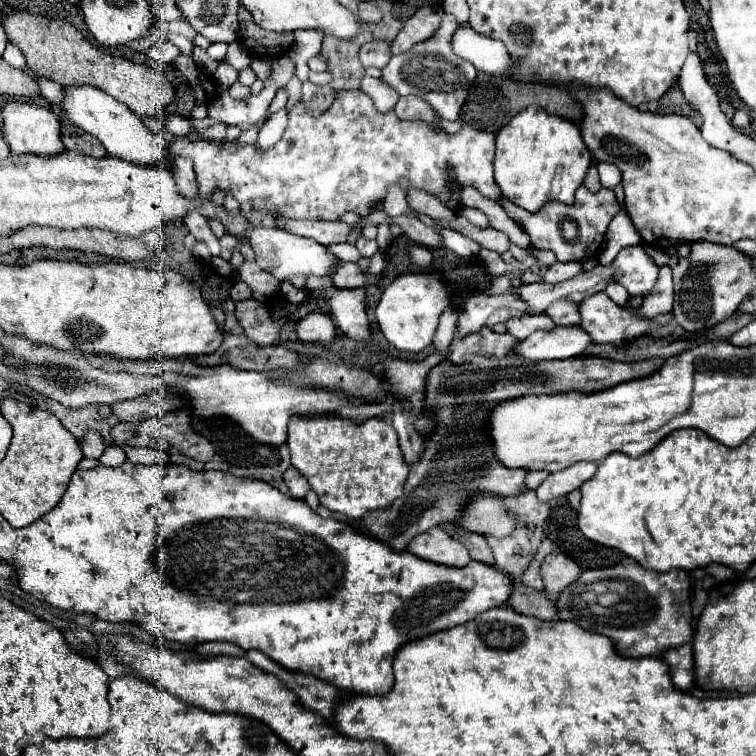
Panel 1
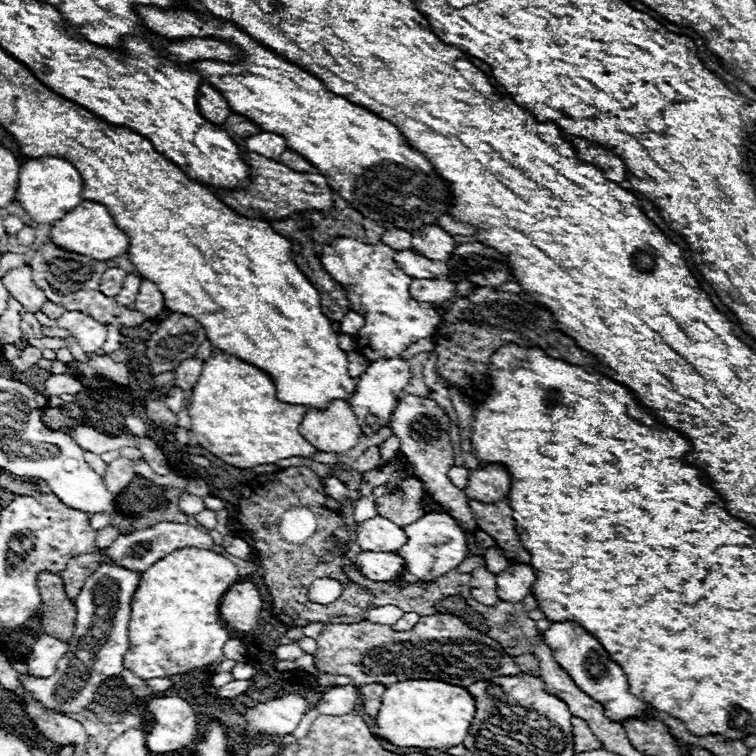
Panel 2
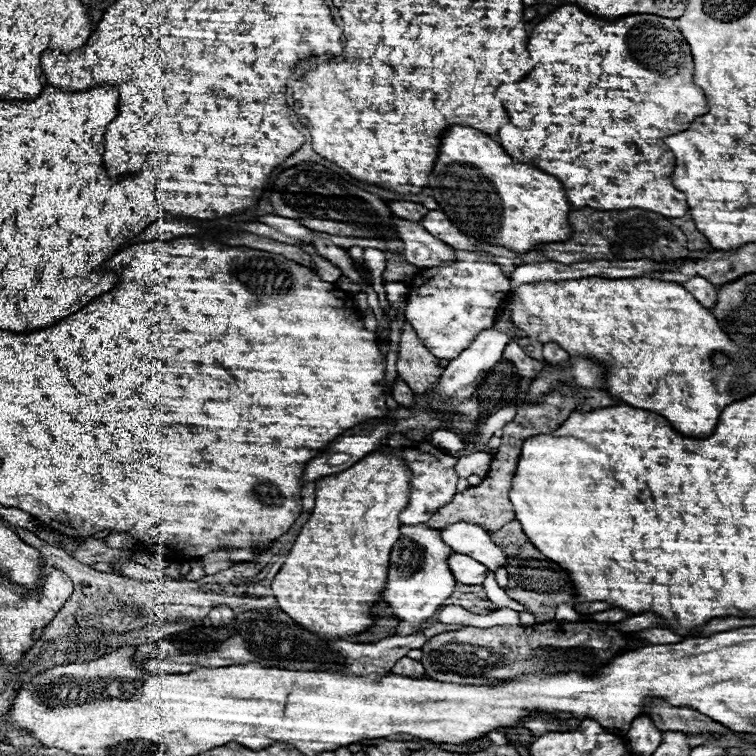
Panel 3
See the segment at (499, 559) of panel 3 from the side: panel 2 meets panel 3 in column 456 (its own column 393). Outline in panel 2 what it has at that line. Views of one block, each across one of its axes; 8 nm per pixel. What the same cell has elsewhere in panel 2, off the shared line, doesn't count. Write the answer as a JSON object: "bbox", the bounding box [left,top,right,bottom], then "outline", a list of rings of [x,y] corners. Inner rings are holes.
{"bbox":[354,516,406,552],"outline":[[[374,516],[354,530],[356,544],[368,552],[396,552],[406,544],[406,532],[388,518]]]}

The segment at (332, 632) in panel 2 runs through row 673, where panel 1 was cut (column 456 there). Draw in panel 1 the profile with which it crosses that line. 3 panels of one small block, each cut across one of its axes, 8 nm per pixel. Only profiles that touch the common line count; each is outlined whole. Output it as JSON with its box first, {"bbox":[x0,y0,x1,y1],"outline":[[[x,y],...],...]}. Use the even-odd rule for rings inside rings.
{"bbox":[362,328,664,550],"outline":[[[482,328],[480,332],[468,334],[464,338],[454,336],[450,344],[450,354],[440,364],[432,366],[426,374],[426,414],[434,418],[434,434],[430,434],[424,440],[424,452],[420,458],[410,466],[410,476],[404,486],[404,496],[396,498],[392,506],[384,510],[374,510],[362,516],[362,528],[368,530],[370,536],[378,538],[380,542],[388,544],[392,550],[404,550],[406,544],[416,536],[426,532],[428,528],[440,524],[440,522],[456,522],[462,518],[464,508],[470,504],[470,494],[474,492],[488,492],[496,494],[500,498],[520,496],[524,488],[524,478],[528,470],[512,470],[504,464],[496,462],[496,454],[492,452],[492,440],[488,438],[488,416],[492,408],[504,400],[528,396],[528,394],[562,394],[562,392],[582,392],[582,394],[594,394],[600,390],[608,390],[616,384],[644,378],[652,372],[656,372],[664,360],[652,358],[642,362],[616,362],[602,356],[576,356],[568,360],[540,360],[530,362],[526,358],[516,356],[516,338],[508,332],[496,334],[490,328]]]}

